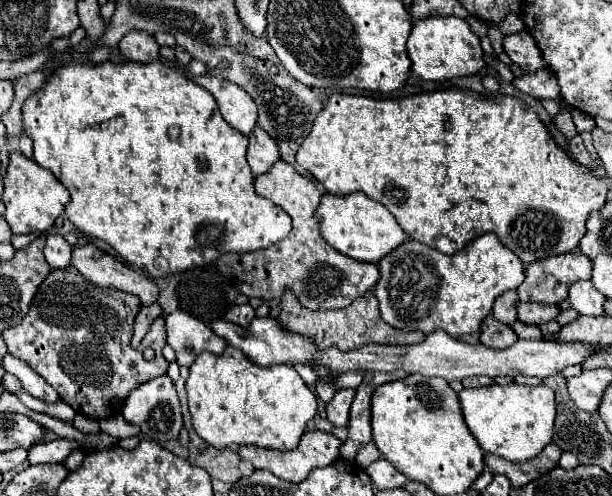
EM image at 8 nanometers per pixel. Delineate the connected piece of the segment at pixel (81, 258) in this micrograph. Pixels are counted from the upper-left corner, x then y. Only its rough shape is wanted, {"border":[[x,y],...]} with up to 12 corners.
{"border":[[72,249],[72,265],[94,285],[156,303],[158,287],[104,249]]}

